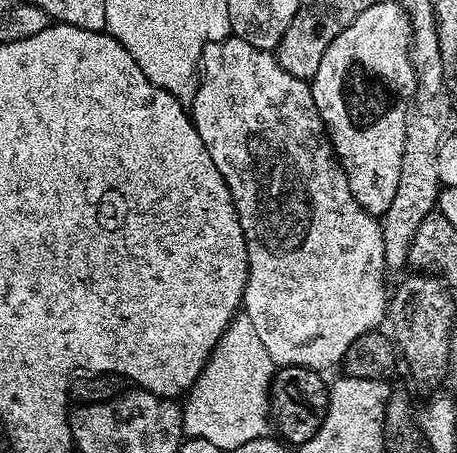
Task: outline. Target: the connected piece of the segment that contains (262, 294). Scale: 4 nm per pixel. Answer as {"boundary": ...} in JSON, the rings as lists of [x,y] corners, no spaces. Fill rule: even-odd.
{"boundary":[[[232,35],[224,41],[212,41],[203,47],[197,90],[191,102],[193,126],[199,131],[199,139],[203,139],[203,147],[215,159],[215,167],[219,167],[219,175],[227,183],[231,191],[231,199],[235,203],[237,218],[241,229],[245,232],[247,247],[247,263],[249,278],[245,284],[245,299],[243,311],[251,319],[255,327],[255,335],[259,335],[263,347],[267,347],[267,355],[271,355],[274,366],[298,365],[318,371],[326,371],[332,365],[340,366],[345,360],[347,347],[359,339],[359,335],[374,332],[377,325],[387,317],[387,289],[385,293],[385,256],[383,255],[383,231],[381,222],[376,216],[363,207],[351,195],[345,168],[341,166],[333,152],[333,144],[329,142],[329,132],[325,129],[323,119],[319,115],[319,107],[315,107],[313,86],[309,81],[299,79],[279,67],[276,56],[270,50],[251,47],[251,43],[243,43],[243,39]]]}

